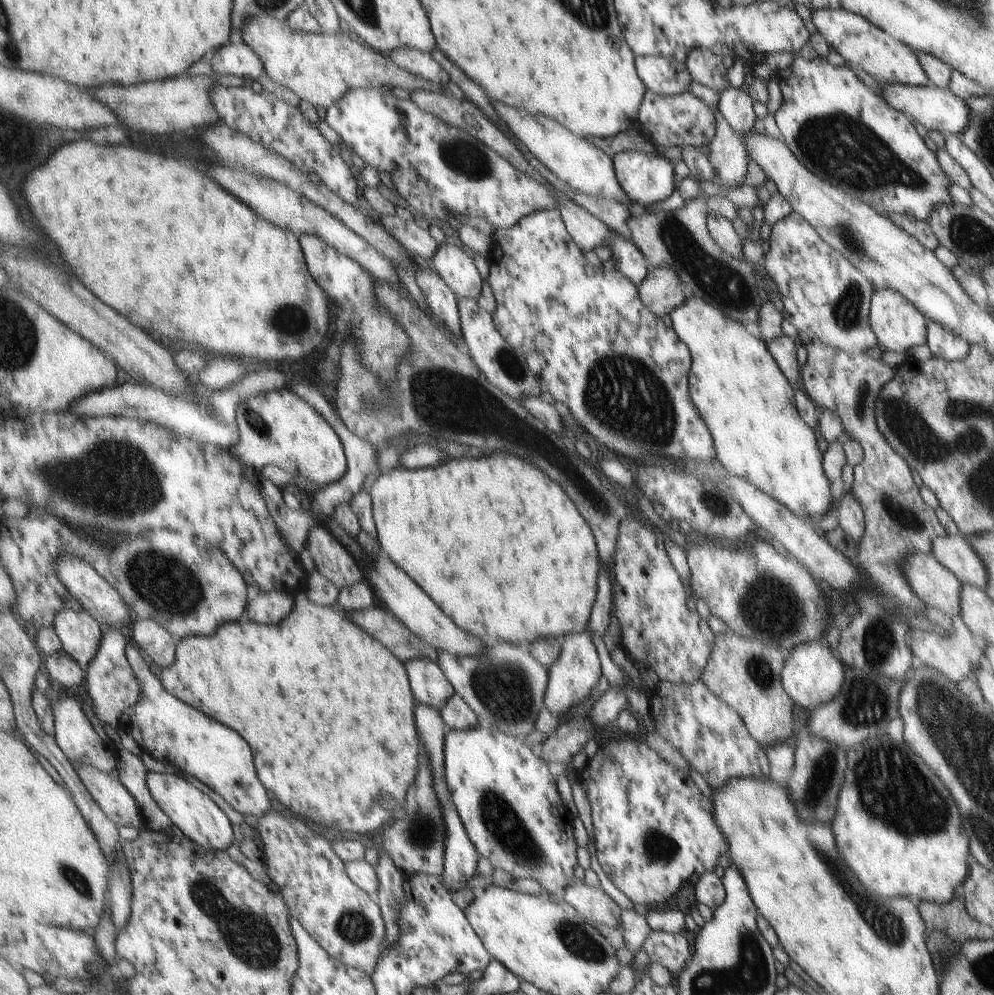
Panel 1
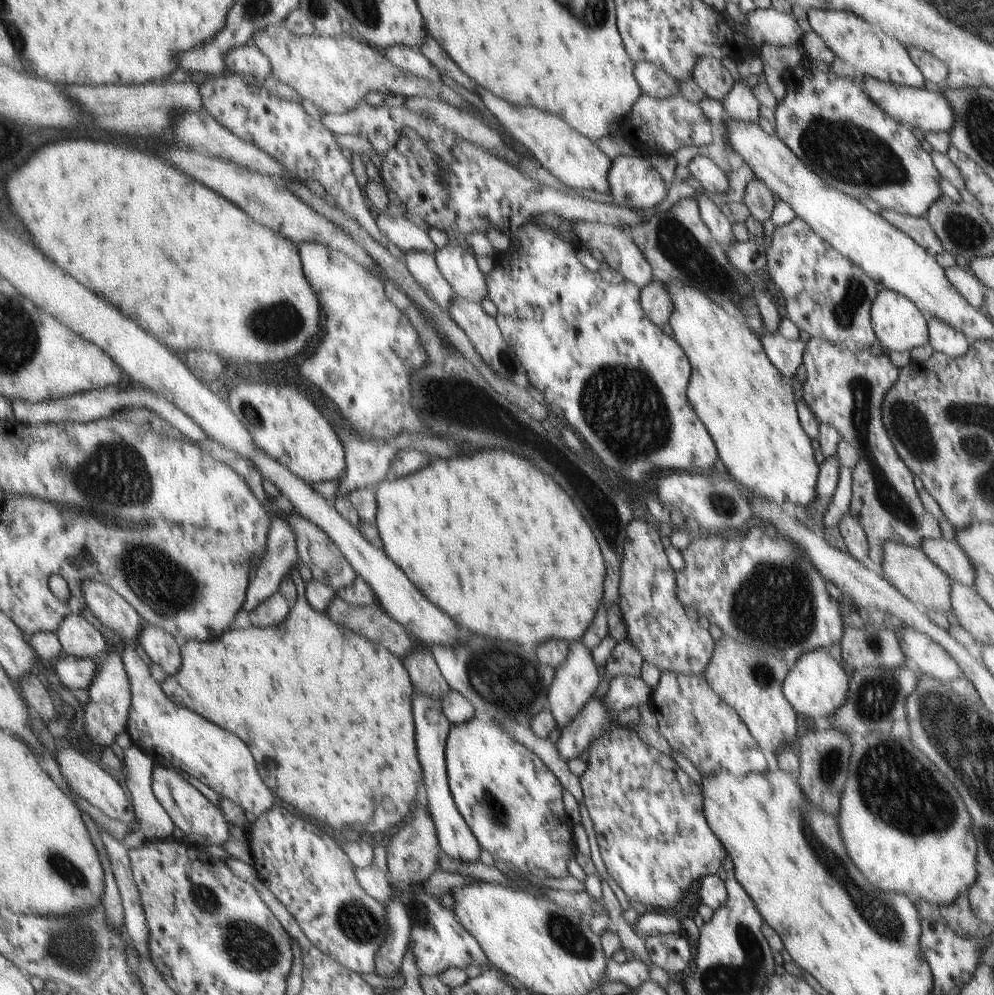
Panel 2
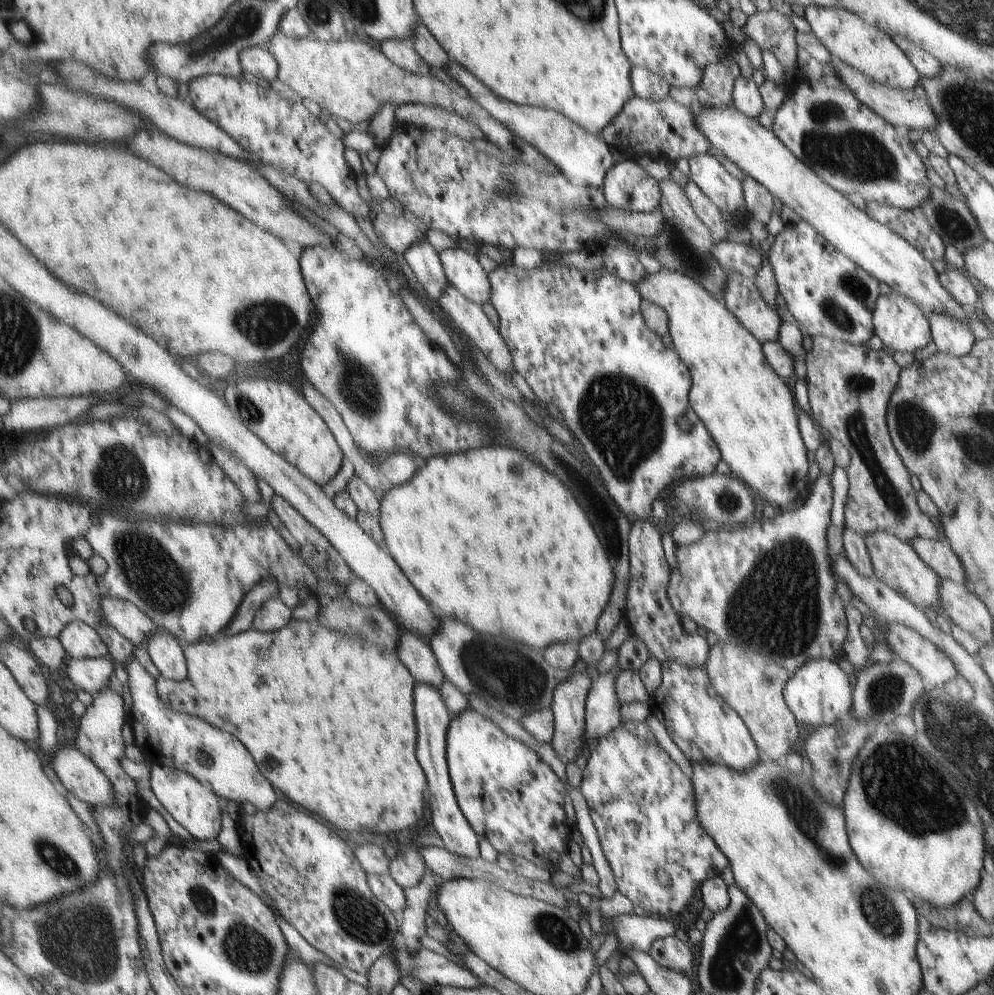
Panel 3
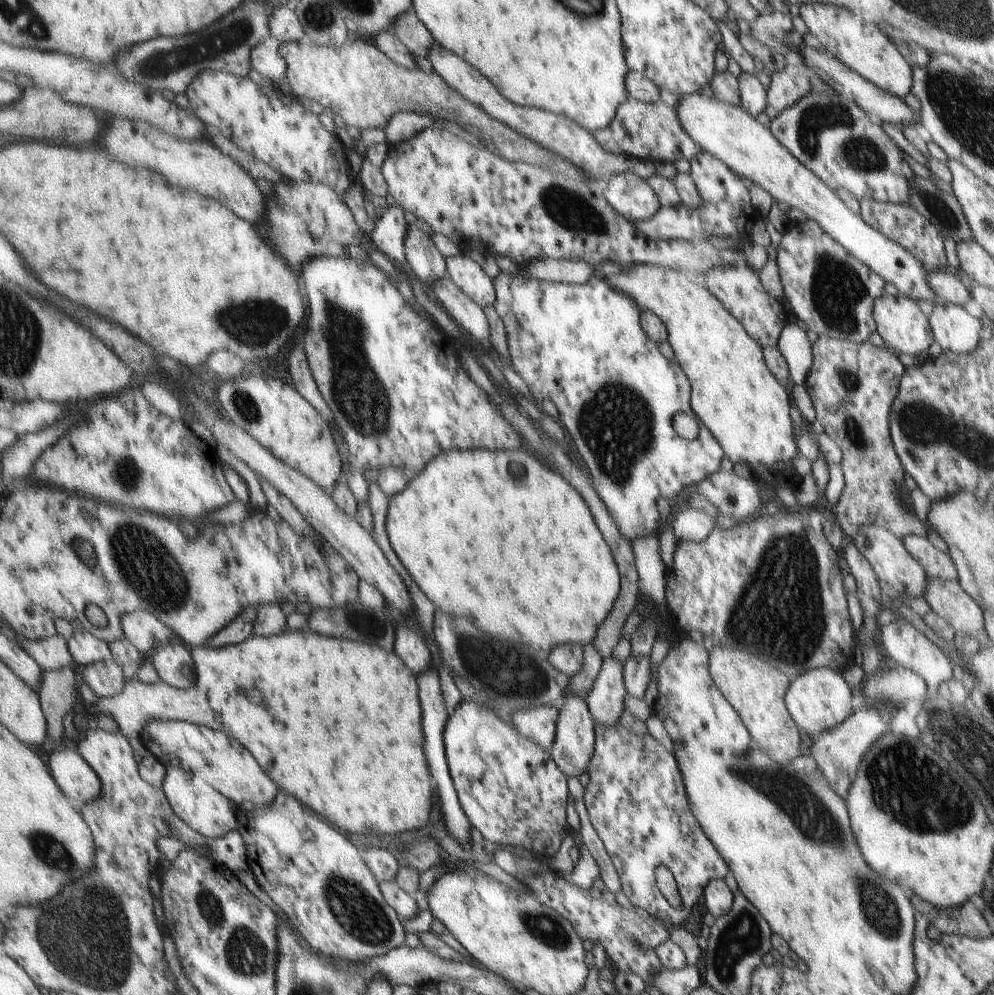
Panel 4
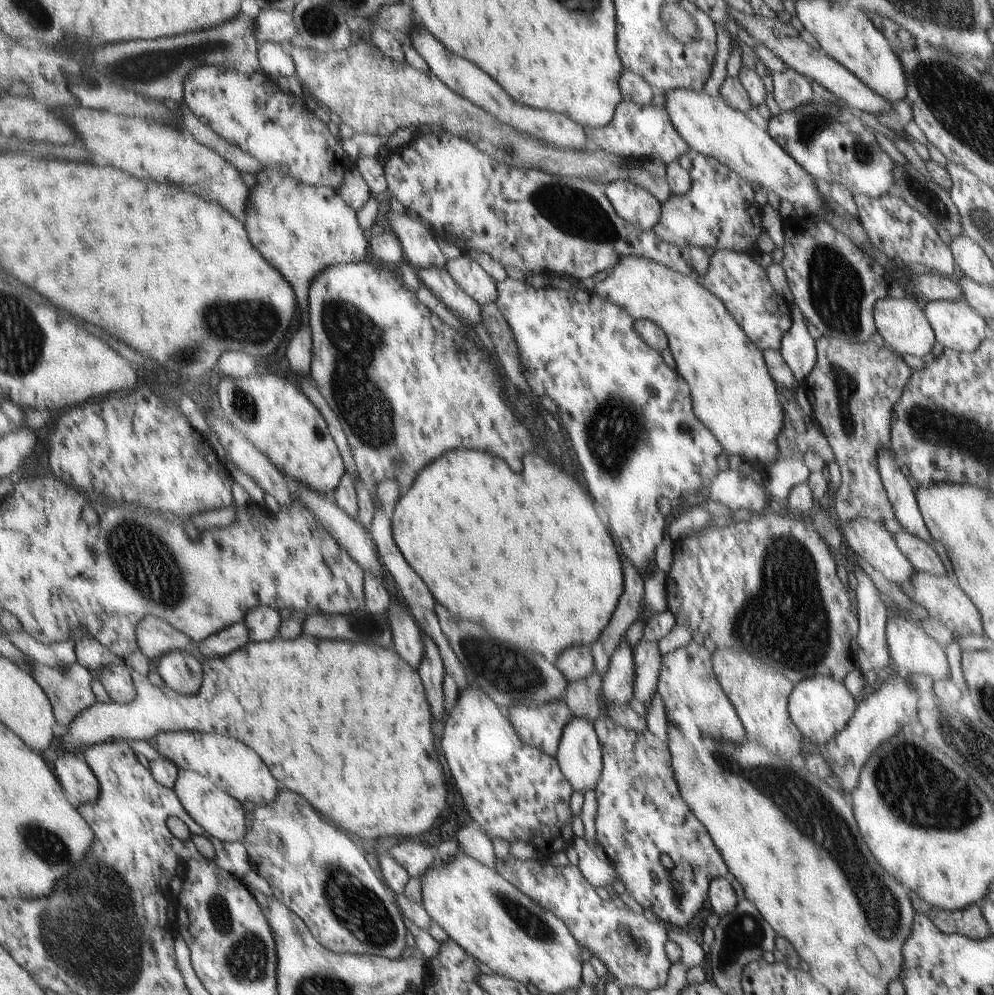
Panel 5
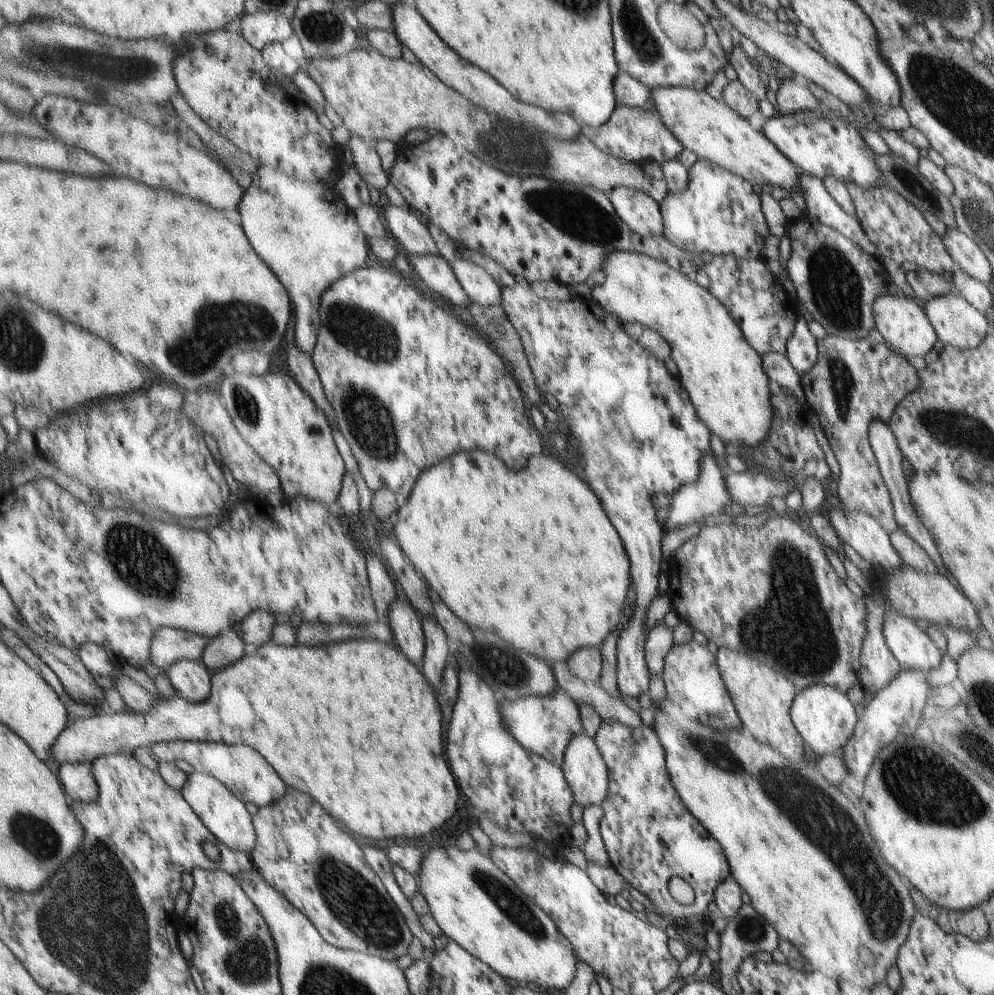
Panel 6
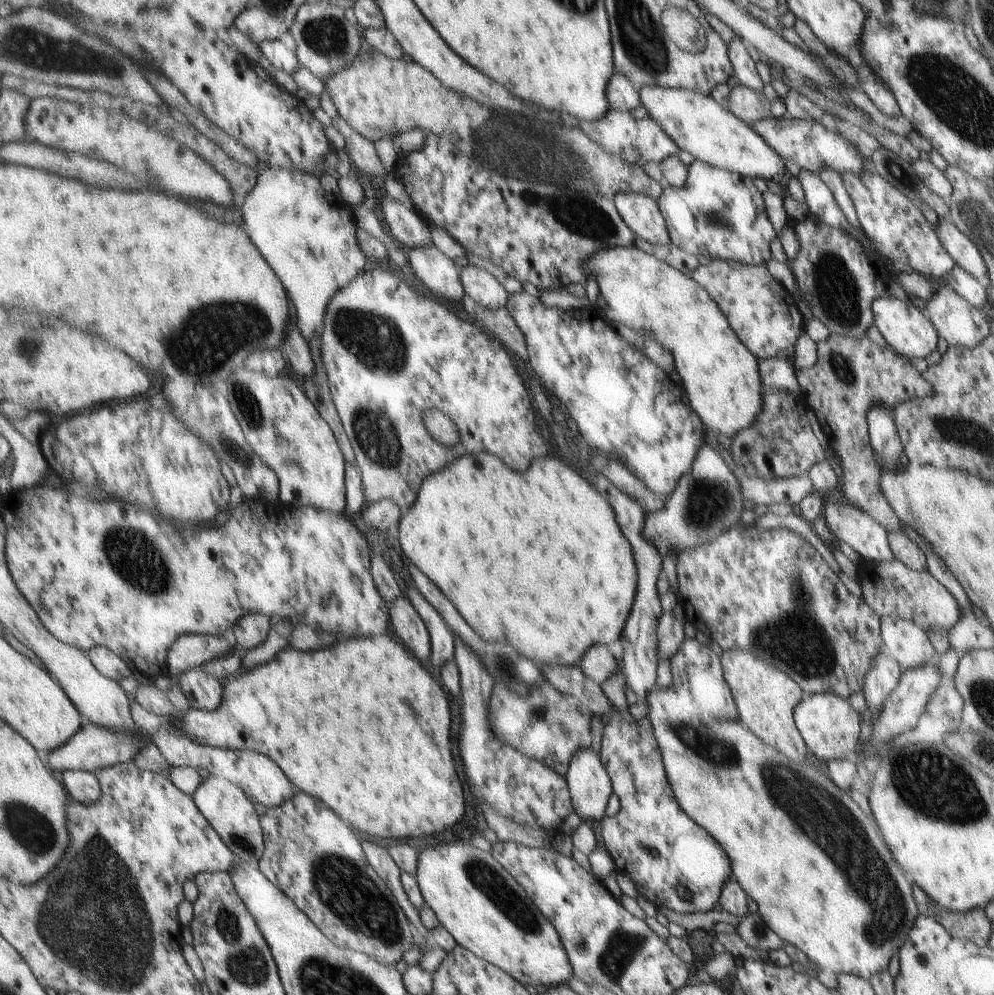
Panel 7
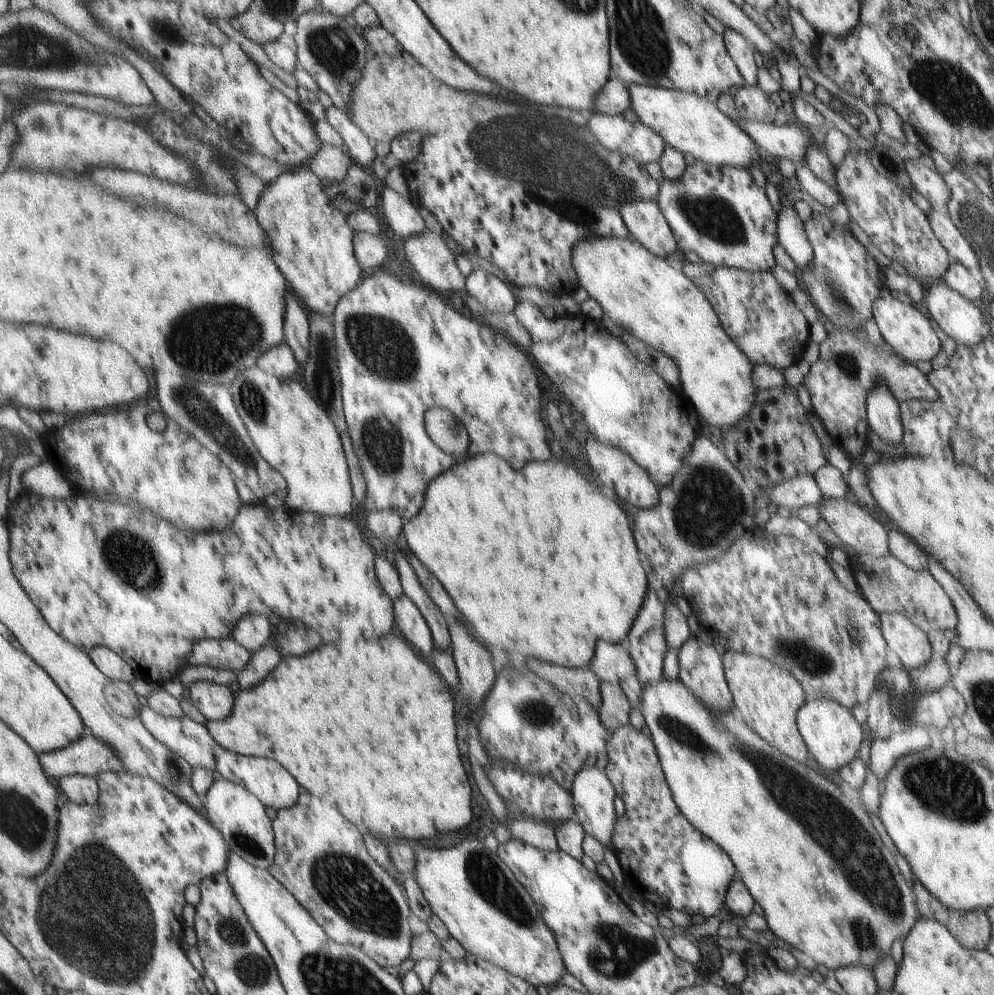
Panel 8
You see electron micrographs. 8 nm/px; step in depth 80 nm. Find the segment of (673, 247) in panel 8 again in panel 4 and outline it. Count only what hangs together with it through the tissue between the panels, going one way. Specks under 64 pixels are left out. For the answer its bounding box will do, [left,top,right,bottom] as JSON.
[604,173,660,221]

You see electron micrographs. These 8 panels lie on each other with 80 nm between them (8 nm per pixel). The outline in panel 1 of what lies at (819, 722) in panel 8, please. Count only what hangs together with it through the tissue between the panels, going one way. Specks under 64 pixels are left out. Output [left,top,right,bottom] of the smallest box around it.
[780,641,843,710]

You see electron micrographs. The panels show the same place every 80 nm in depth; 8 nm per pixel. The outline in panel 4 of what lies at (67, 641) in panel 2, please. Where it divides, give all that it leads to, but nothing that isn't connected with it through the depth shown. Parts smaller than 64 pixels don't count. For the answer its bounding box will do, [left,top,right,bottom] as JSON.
[68,625,113,665]

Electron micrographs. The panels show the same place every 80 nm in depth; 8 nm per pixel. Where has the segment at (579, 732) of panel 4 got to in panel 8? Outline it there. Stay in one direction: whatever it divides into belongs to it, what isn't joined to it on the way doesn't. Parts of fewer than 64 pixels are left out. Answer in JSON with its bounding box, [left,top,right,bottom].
[572,766,616,853]

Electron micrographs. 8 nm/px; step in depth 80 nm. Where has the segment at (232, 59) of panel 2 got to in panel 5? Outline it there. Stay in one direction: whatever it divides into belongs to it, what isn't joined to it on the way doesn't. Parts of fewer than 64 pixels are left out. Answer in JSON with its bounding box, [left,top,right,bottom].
[258,41,296,78]

